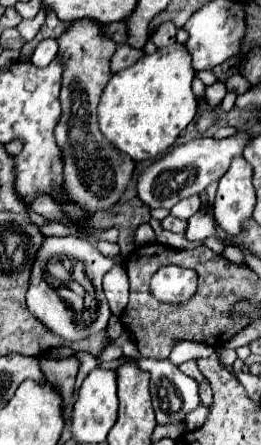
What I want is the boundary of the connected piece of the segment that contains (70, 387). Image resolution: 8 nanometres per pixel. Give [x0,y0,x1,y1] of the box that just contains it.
[38,357,80,405]

